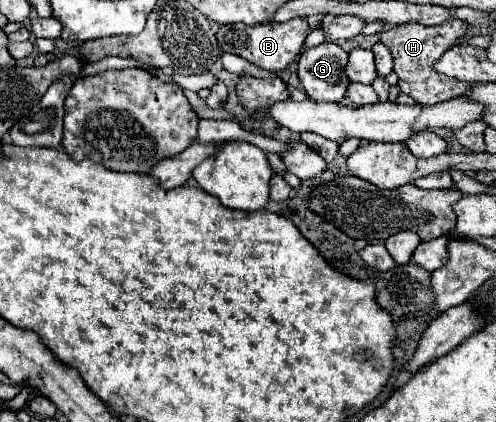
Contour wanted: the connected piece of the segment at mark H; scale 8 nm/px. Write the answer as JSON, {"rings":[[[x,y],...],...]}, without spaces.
{"rings":[[[449,19],[441,25],[415,25],[415,23],[405,23],[399,27],[393,27],[389,31],[381,33],[381,43],[391,51],[393,55],[393,71],[399,77],[399,87],[403,93],[411,95],[417,103],[421,105],[433,105],[433,103],[443,103],[449,101],[453,97],[465,95],[471,85],[459,79],[451,79],[447,75],[439,75],[433,69],[435,59],[439,59],[439,55],[443,55],[443,51],[447,51],[449,47],[453,47],[457,43],[457,39],[461,39],[467,31],[467,23],[461,19]]]}

